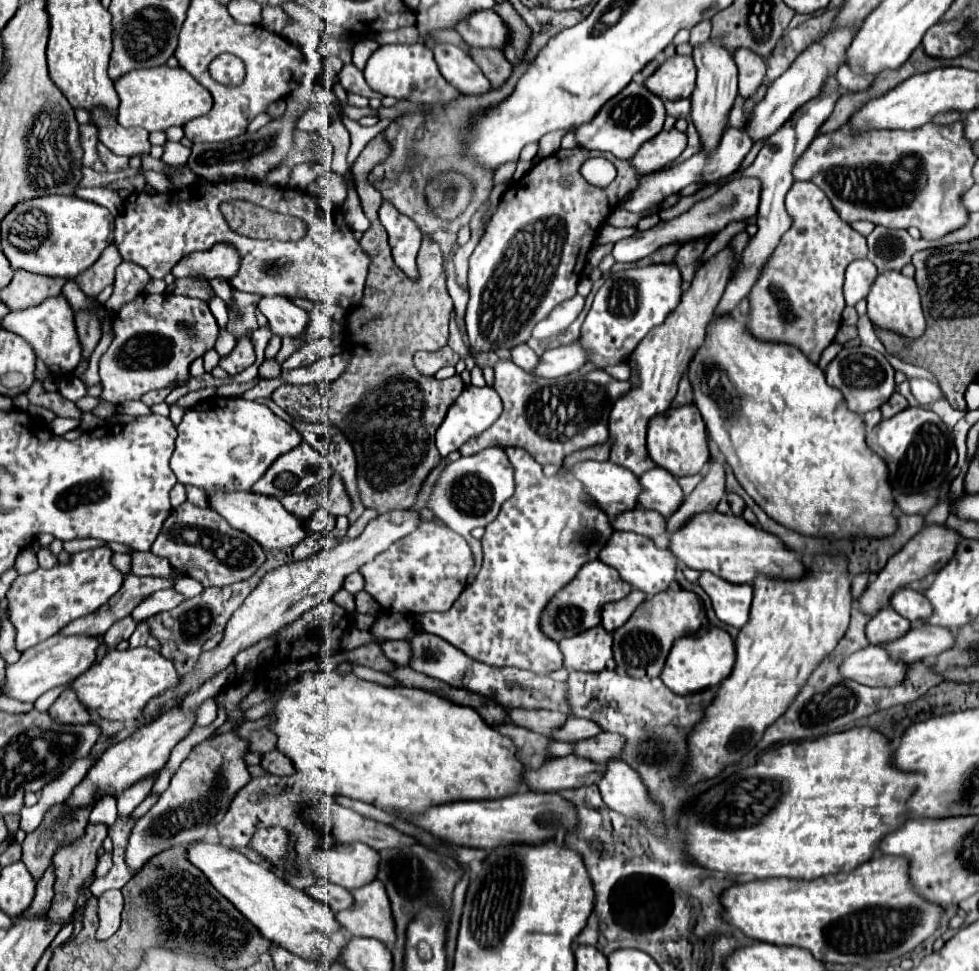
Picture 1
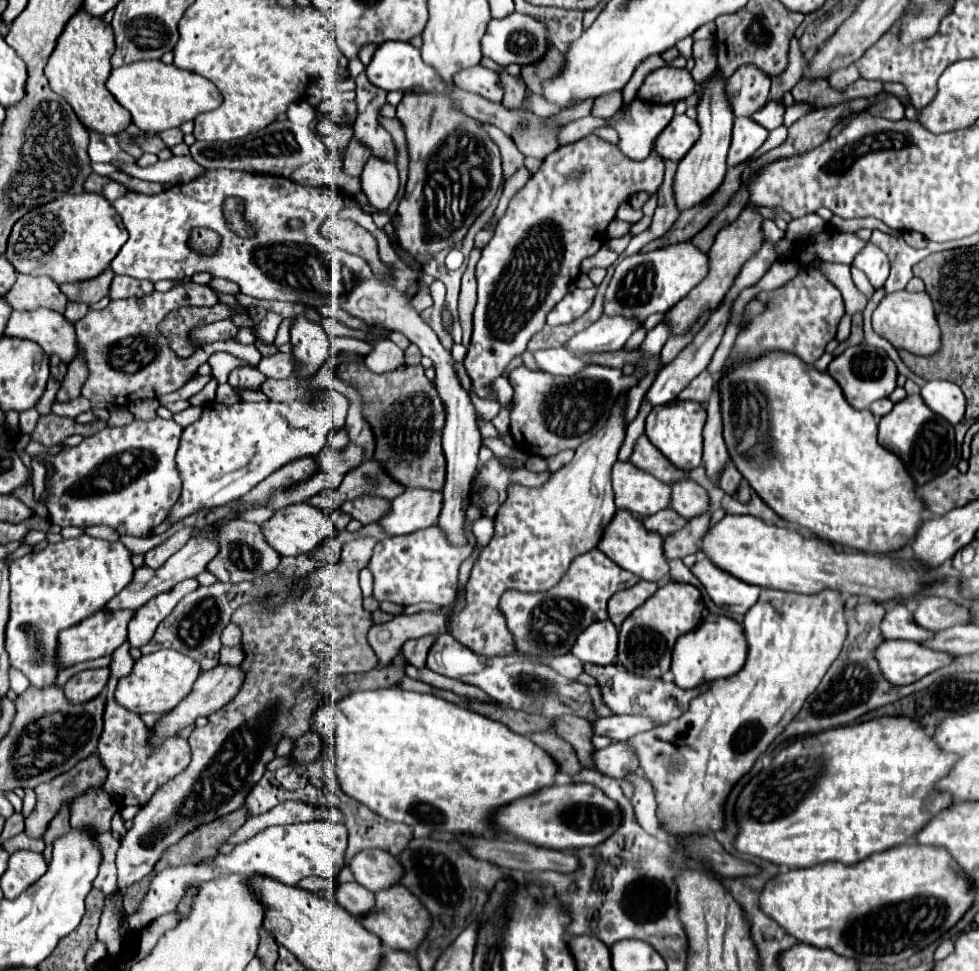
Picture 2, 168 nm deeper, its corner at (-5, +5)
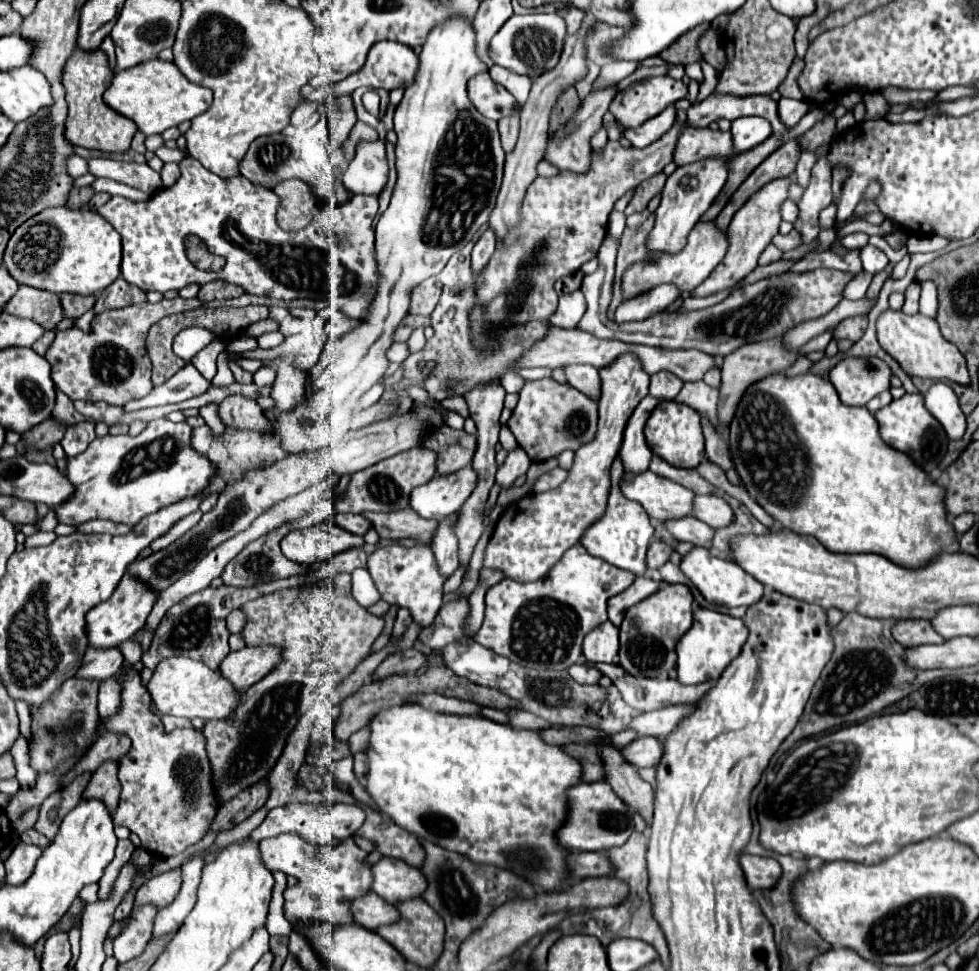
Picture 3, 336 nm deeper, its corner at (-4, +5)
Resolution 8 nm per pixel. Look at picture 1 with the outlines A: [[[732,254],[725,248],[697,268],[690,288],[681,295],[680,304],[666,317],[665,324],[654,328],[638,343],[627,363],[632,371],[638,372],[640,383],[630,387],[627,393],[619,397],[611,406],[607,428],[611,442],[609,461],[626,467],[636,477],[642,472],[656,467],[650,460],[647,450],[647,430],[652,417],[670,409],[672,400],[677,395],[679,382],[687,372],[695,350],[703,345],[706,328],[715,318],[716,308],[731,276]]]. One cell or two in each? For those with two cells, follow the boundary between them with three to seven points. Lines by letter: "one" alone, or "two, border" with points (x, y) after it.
A: one

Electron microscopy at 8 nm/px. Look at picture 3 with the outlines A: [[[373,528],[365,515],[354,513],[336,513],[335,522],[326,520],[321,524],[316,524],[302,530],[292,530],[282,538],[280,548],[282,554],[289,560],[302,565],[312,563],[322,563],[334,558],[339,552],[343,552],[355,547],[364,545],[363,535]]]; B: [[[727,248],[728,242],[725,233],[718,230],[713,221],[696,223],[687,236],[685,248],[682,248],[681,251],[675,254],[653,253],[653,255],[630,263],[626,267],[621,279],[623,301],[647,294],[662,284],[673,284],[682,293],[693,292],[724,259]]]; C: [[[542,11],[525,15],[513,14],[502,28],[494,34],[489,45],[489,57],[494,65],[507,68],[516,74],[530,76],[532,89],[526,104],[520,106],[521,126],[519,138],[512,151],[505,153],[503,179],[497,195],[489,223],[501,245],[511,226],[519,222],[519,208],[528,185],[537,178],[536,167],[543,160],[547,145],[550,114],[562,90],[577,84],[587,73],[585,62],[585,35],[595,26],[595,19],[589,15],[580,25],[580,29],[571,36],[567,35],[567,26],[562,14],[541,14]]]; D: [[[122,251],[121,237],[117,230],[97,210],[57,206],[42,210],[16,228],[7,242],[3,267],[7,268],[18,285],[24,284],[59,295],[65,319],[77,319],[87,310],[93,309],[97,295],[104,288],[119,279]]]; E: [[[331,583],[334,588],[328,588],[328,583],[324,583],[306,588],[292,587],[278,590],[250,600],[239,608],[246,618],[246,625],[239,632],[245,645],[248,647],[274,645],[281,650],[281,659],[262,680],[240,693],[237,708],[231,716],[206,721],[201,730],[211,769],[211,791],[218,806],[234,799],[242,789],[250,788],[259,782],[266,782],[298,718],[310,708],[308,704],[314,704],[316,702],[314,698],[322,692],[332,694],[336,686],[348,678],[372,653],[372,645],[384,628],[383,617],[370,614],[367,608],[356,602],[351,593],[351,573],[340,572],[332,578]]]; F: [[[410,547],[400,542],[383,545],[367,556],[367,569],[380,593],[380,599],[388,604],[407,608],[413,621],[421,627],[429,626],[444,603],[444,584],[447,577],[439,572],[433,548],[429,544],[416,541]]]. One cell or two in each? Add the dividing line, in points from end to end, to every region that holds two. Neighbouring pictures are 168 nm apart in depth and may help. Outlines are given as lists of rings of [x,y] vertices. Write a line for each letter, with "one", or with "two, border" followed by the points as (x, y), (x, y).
A: two, border (334, 523), (343, 529), (361, 536)
B: one
C: two, border (566, 34), (555, 66), (533, 79)
D: two, border (59, 295), (65, 291), (69, 291), (72, 294), (96, 295)
E: one
F: one

